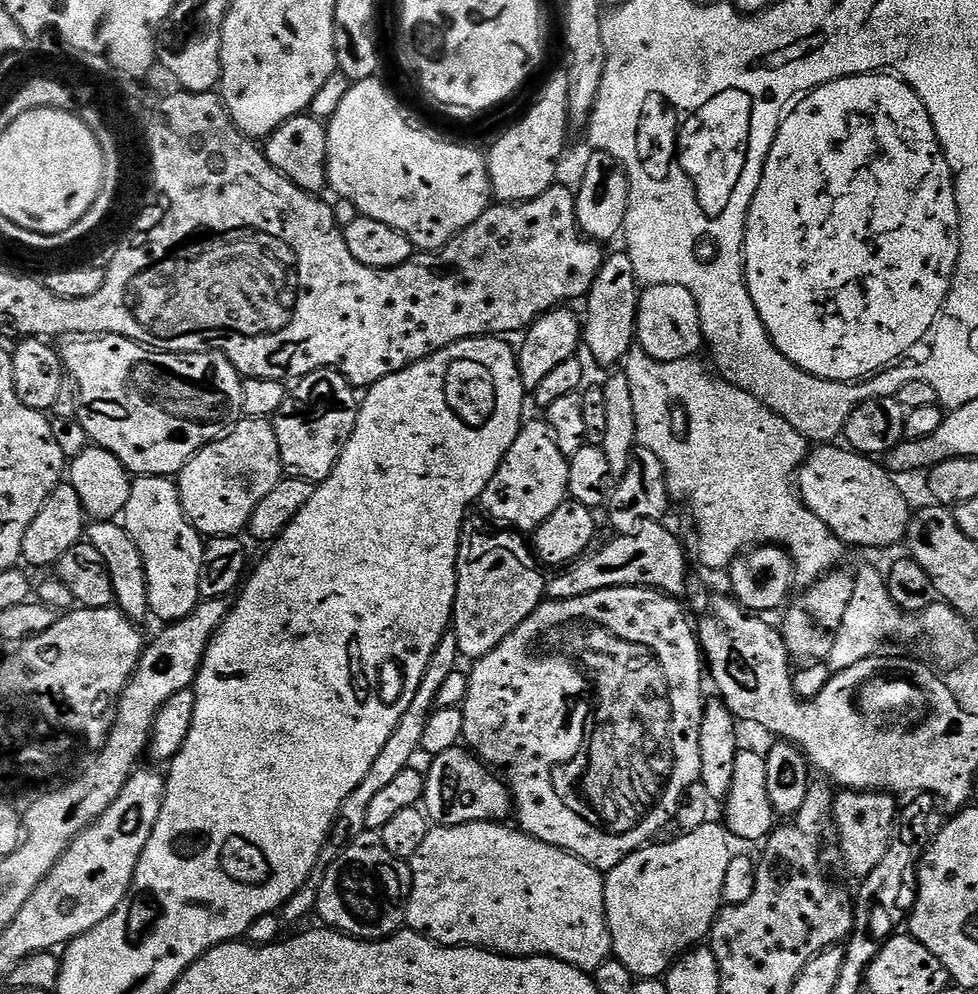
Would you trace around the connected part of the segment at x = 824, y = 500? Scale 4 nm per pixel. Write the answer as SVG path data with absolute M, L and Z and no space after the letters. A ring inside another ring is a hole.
M816 446L800 465L798 491L804 505L846 546L888 548L908 535L910 507L895 484L893 473L871 456L862 456L847 447Z

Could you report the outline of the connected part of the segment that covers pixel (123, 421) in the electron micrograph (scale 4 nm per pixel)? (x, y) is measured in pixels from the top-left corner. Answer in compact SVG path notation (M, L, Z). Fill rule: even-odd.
M121 336L68 338L61 344L60 360L76 386L75 419L82 422L89 441L114 454L133 477L175 477L197 450L219 440L244 416L244 380L221 352L157 352Z

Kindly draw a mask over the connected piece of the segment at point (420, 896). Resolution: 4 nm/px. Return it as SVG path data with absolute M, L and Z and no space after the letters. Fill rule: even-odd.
M504 822L433 827L410 861L409 929L445 948L487 948L501 956L549 956L594 973L612 955L612 935L604 913L605 873L570 852L525 836Z

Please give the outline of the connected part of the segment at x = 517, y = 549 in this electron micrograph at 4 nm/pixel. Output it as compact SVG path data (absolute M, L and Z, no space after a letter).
M469 515L460 531L456 605L452 608L451 623L461 657L469 656L472 662L490 654L490 650L522 626L546 596L546 576L540 573L541 565L525 537L480 516Z

